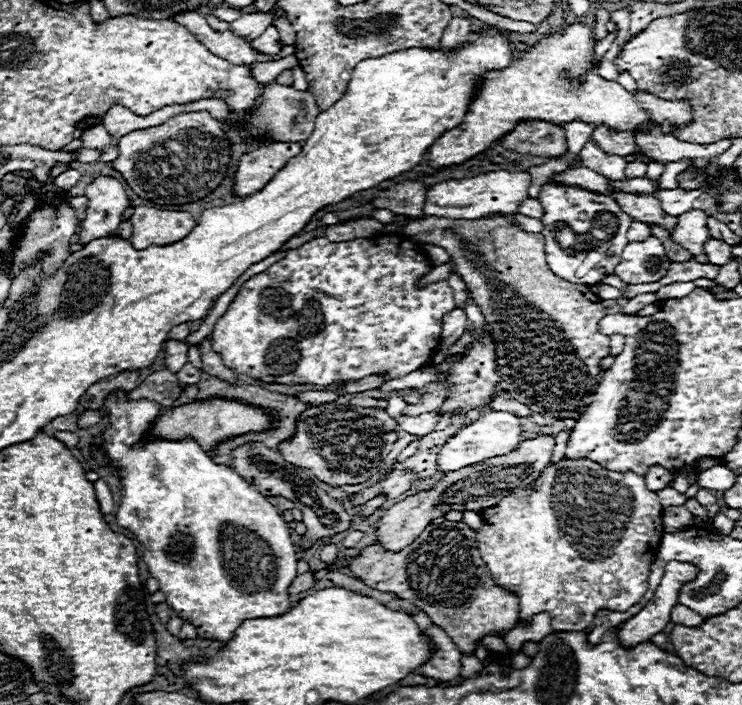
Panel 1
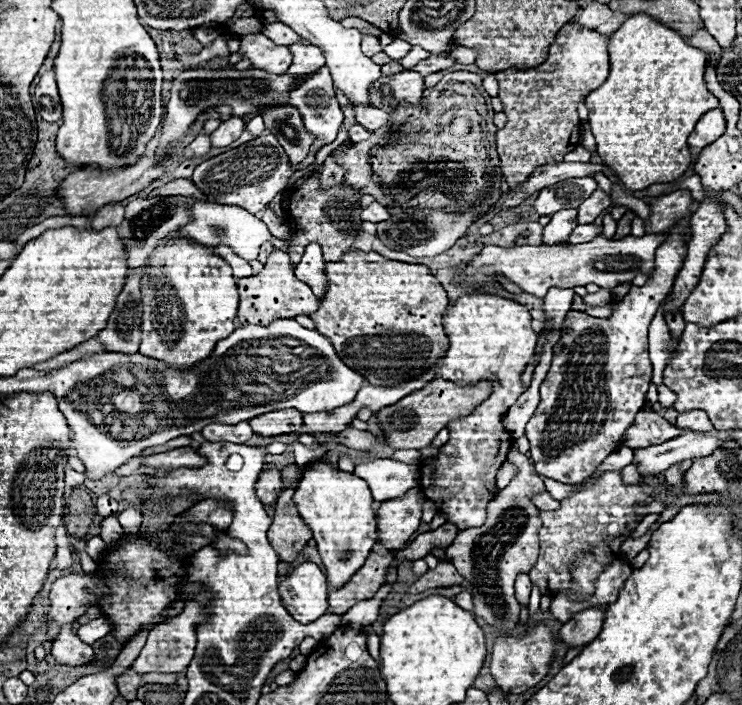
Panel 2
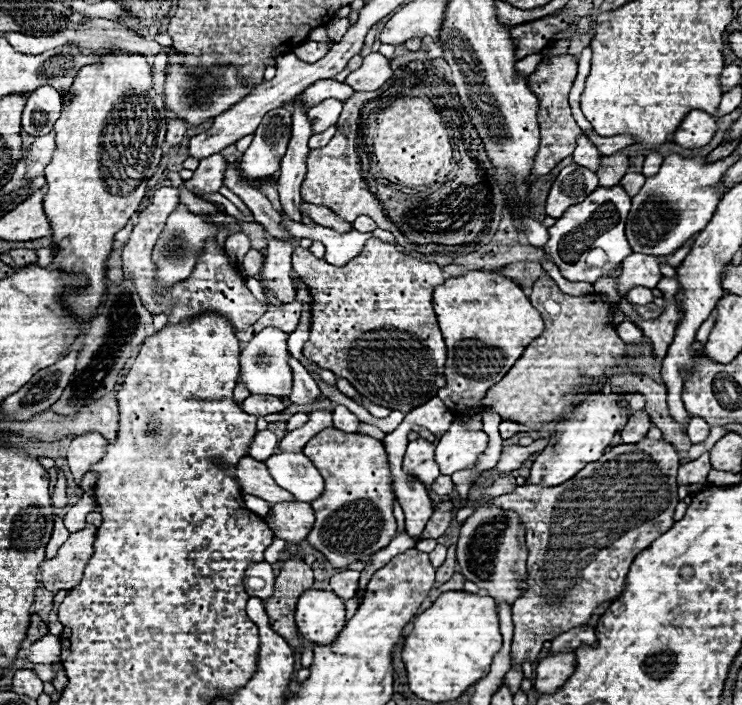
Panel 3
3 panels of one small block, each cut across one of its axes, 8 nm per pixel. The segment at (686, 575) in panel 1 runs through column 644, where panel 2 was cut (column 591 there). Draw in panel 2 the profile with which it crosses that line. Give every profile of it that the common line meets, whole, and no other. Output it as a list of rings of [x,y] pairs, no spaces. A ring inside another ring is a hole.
[[[594,606],[584,612],[578,612],[574,616],[574,620],[570,620],[562,626],[562,630],[560,630],[562,642],[572,648],[572,646],[582,646],[582,644],[588,644],[590,640],[594,640],[598,636],[598,632],[602,630],[604,610],[606,610],[606,606]]]

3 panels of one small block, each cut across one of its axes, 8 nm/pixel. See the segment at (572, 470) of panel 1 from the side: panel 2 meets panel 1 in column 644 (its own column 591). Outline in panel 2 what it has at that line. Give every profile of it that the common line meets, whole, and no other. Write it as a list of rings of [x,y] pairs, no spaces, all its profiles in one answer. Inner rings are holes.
[[[614,470],[598,476],[586,490],[574,492],[570,498],[562,500],[558,510],[540,512],[540,554],[534,568],[528,572],[530,580],[540,586],[540,592],[548,596],[560,590],[572,590],[576,596],[588,596],[594,592],[594,580],[598,572],[602,572],[602,568],[614,556],[624,558],[620,544],[638,526],[634,504],[650,504],[650,490],[652,488],[646,484],[622,484],[620,470]]]

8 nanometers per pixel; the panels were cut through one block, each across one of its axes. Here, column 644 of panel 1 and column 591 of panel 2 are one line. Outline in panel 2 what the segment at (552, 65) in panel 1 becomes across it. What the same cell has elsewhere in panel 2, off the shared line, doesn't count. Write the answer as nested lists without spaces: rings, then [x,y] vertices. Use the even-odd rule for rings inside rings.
[[[646,14],[626,18],[626,22],[610,36],[608,52],[610,76],[600,88],[586,96],[586,106],[590,110],[588,122],[598,144],[596,152],[628,190],[644,190],[656,182],[678,180],[692,162],[686,136],[690,136],[694,124],[702,118],[702,112],[718,106],[718,98],[708,92],[704,82],[706,52],[688,46],[676,30]]]

